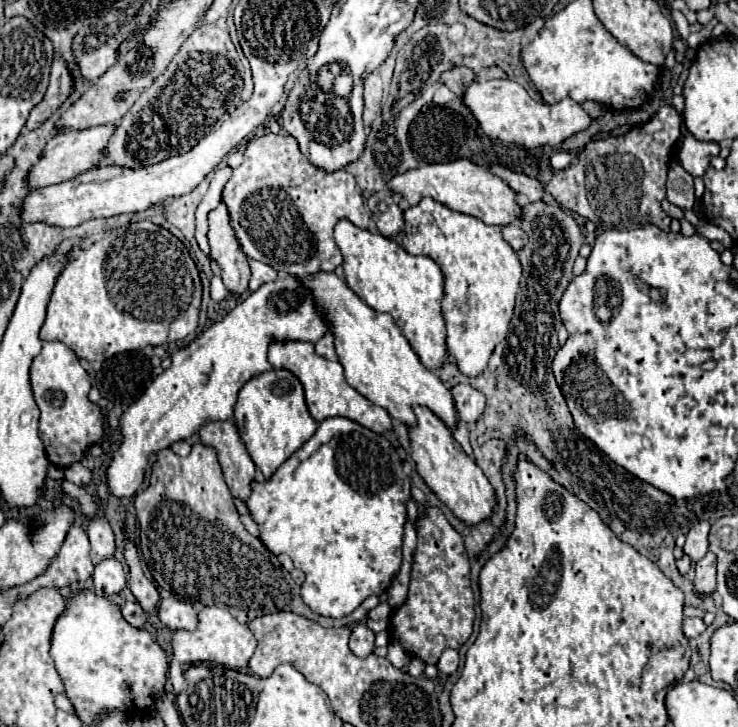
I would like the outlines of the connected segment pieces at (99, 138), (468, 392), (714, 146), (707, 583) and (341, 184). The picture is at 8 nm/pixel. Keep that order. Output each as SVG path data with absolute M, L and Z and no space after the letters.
M99 125L99 127L83 129L83 131L63 129L63 131L55 133L47 141L47 147L43 151L43 159L31 169L29 183L33 187L47 187L47 185L55 185L55 183L73 179L73 177L77 177L81 173L87 173L87 171L99 167L99 163L105 157L105 151L107 151L109 137L113 133L115 133L115 125Z
M455 385L451 389L453 393L453 399L455 399L455 407L457 407L457 413L459 413L459 419L463 423L467 423L469 427L477 423L477 419L483 415L485 411L485 395L481 391L477 391L475 387L471 385Z
M685 135L681 141L681 149L679 149L679 163L683 165L683 169L687 173L691 173L693 177L701 177L705 173L705 169L709 167L709 159L713 155L719 155L721 147L719 143L707 143L707 141L699 141L693 135Z
M709 551L695 565L695 589L701 595L715 591L715 573L717 573L717 557L715 557L713 551Z
M291 135L255 137L247 143L243 163L233 169L231 179L223 187L221 203L225 203L235 229L235 239L241 251L265 265L271 265L279 273L291 273L297 277L313 275L319 271L333 273L341 263L341 251L333 239L333 229L339 221L347 219L361 229L371 229L371 215L363 201L363 191L357 187L355 177L347 171L325 173L311 165L311 161L299 151L297 141Z

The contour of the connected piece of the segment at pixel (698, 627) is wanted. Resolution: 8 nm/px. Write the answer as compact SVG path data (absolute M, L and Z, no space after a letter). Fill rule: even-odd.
M691 617L691 619L683 621L683 633L685 633L687 639L693 639L693 637L701 635L705 629L707 629L707 625L703 623L701 617Z

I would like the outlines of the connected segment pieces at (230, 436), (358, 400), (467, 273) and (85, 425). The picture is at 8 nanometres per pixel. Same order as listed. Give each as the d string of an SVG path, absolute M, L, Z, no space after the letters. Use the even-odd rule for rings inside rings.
M231 419L209 421L199 429L199 439L205 445L215 447L231 495L247 503L253 491L251 485L255 481L255 463L251 461L245 443L241 441L237 425Z
M273 341L269 345L269 363L273 365L273 369L291 371L301 381L301 385L305 389L305 401L307 401L309 413L317 423L339 415L339 417L347 417L347 419L375 431L375 433L385 433L391 429L389 413L385 409L377 407L375 403L371 403L369 399L365 399L359 391L355 391L345 379L343 365L337 361L319 357L315 353L315 347L309 341Z
M431 197L421 199L403 215L405 229L401 243L405 251L431 257L445 277L443 317L447 323L447 349L455 357L461 373L477 377L485 369L495 345L505 339L509 331L519 291L521 263L497 227L451 211Z
M61 341L43 343L41 353L31 365L31 387L35 403L41 411L39 435L45 445L47 459L53 465L67 467L81 459L85 449L99 441L103 435L103 415L99 405L89 403L87 393L91 391L91 381L87 371L81 367L77 355Z

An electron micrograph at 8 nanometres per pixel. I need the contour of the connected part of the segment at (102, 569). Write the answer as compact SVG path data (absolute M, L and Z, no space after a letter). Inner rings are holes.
M103 559L101 563L95 565L93 571L93 583L95 583L95 593L103 595L103 597L111 597L123 591L123 587L127 585L125 573L123 573L123 565L115 559Z

